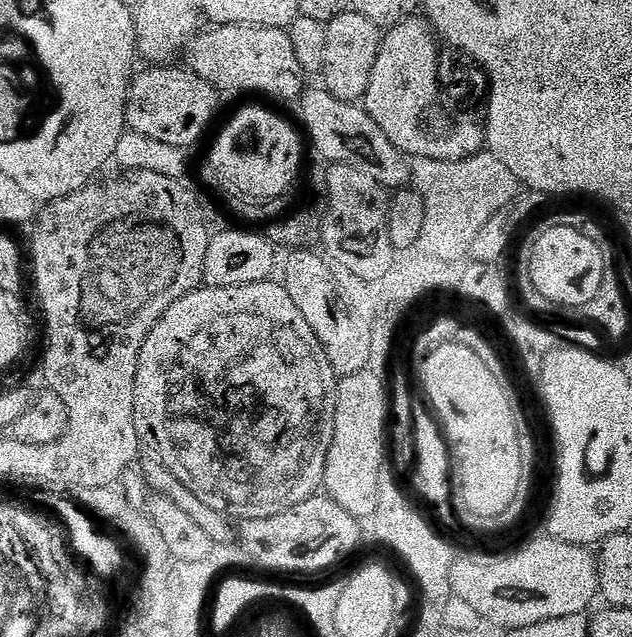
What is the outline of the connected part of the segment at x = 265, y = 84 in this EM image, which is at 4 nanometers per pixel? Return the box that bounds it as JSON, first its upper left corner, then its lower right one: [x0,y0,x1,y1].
[183,24,307,101]

